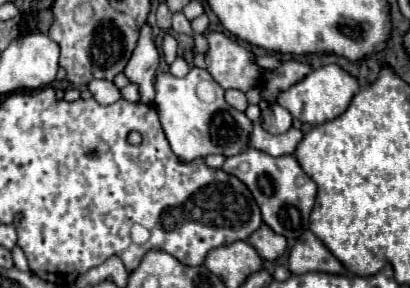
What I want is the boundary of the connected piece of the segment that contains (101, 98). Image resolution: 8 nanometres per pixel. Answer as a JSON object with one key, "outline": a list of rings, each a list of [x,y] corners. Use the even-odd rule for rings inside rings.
{"outline":[[[92,80],[88,82],[88,90],[100,104],[114,104],[116,100],[120,100],[120,90],[108,80]]]}

